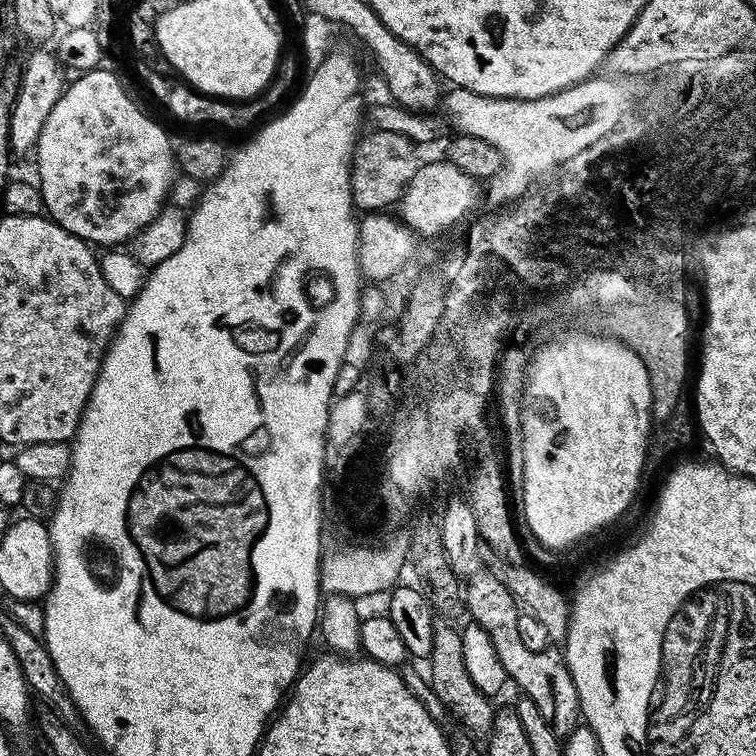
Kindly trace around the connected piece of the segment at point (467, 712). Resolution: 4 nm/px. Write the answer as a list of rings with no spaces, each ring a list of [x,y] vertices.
[[[435,615],[432,620],[434,626],[434,646],[428,657],[430,663],[430,674],[428,681],[439,700],[443,702],[445,709],[450,716],[454,716],[465,728],[465,731],[472,733],[475,737],[485,737],[492,731],[495,707],[492,708],[491,699],[481,694],[474,682],[471,681],[466,671],[465,662],[462,657],[462,642],[460,632],[452,629],[451,626],[440,616]]]

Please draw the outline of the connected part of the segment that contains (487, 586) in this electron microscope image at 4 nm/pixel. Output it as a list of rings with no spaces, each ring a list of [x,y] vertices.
[[[478,570],[469,577],[468,583],[470,585],[466,584],[464,588],[464,598],[466,596],[469,617],[490,634],[490,642],[509,681],[516,684],[523,695],[530,697],[556,736],[567,738],[580,724],[581,714],[577,687],[574,686],[563,651],[556,646],[549,647],[552,648],[550,650],[534,651],[522,641],[520,624],[516,620],[518,605],[497,573],[494,575]]]

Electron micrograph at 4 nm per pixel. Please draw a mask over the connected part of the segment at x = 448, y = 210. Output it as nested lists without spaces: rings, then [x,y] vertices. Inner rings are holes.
[[[447,159],[421,163],[398,201],[399,219],[421,237],[440,236],[443,232],[450,231],[455,224],[462,223],[475,210],[476,188],[478,182],[470,178],[470,174],[458,170],[458,166],[448,163]]]

